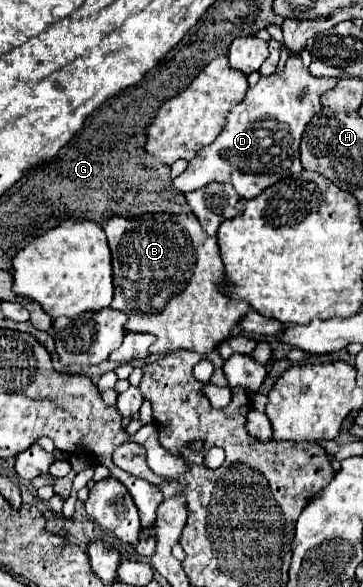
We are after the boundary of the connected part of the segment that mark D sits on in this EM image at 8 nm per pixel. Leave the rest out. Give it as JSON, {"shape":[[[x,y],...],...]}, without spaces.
{"shape":[[[291,56],[281,74],[263,76],[255,86],[249,86],[247,96],[229,112],[221,134],[211,146],[197,152],[187,170],[173,180],[173,186],[181,192],[191,192],[209,182],[227,182],[249,200],[281,178],[301,172],[301,136],[315,112],[321,110],[321,96],[335,84],[337,78],[315,78],[303,68],[299,56]]]}

